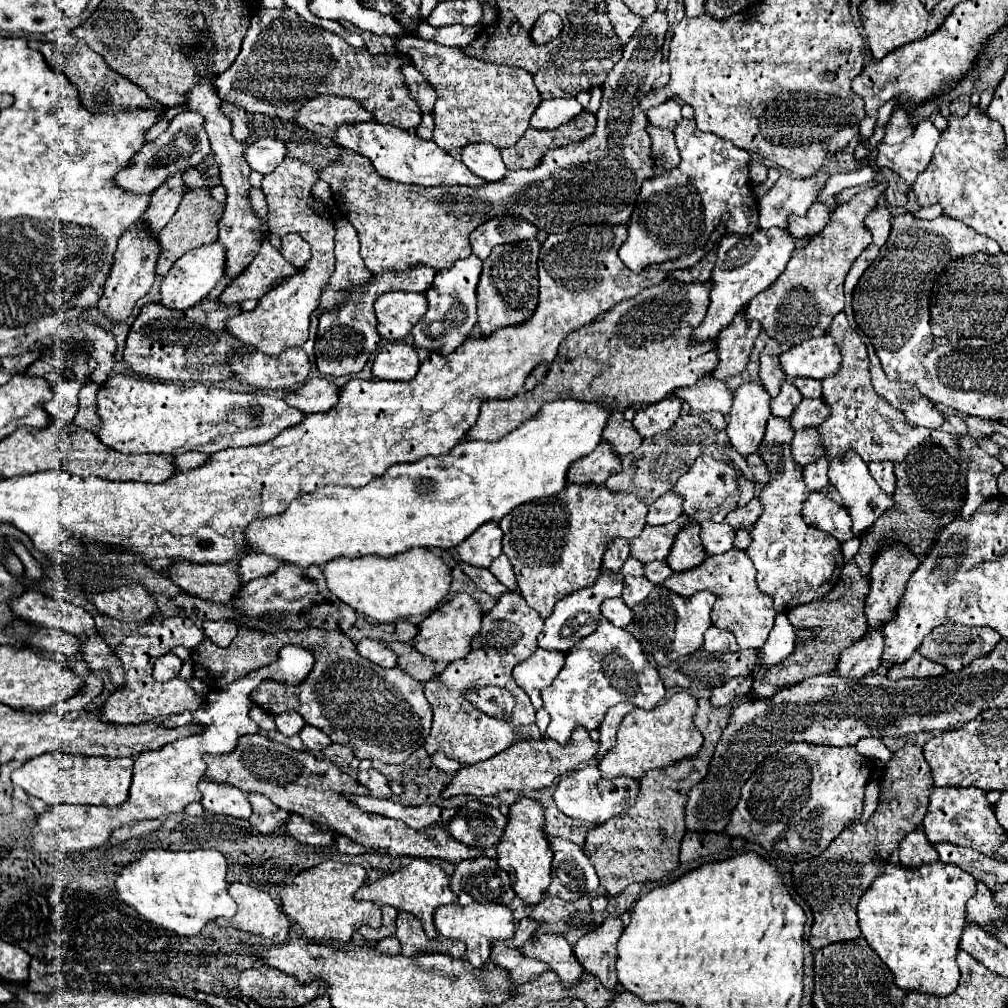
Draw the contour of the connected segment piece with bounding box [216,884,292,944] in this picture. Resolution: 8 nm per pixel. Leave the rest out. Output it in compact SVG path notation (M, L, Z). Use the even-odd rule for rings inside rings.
M230 884L228 890L238 904L238 912L230 920L218 918L216 922L220 926L234 926L250 934L260 934L274 944L282 944L286 940L292 922L268 892L262 892L248 884Z

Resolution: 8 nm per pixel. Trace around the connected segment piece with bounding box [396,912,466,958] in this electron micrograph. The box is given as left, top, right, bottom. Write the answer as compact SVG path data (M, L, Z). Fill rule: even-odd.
M398 912L396 938L402 946L402 954L406 954L406 956L416 954L416 952L440 952L440 954L450 954L454 958L462 958L464 950L466 950L464 942L460 942L460 940L452 940L442 936L436 938L436 940L430 940L424 934L418 918L408 914L408 912ZM453 942L456 942L456 944L450 950Z

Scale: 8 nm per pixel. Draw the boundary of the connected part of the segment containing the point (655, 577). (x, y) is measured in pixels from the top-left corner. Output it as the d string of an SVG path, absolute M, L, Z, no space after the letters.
M652 562L652 564L646 564L644 568L646 568L646 574L644 574L644 576L646 576L650 582L654 582L654 584L660 584L660 582L664 582L668 576L674 574L672 568L666 566L666 562Z

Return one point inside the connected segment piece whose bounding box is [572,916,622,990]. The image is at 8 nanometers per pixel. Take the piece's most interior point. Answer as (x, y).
(596, 952)

